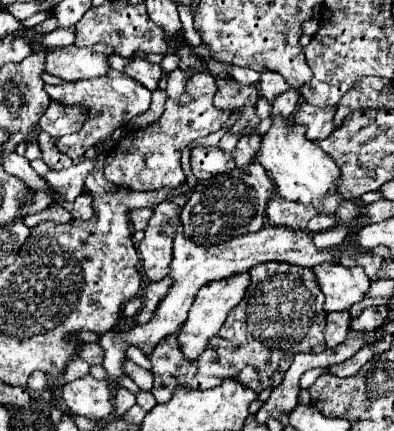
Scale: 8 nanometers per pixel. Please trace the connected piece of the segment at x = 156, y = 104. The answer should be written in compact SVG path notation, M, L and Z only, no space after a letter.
M155 91L152 94L152 102L148 111L140 116L134 117L126 128L128 131L137 130L138 128L145 128L160 118L164 111L164 106L168 98L166 92Z

